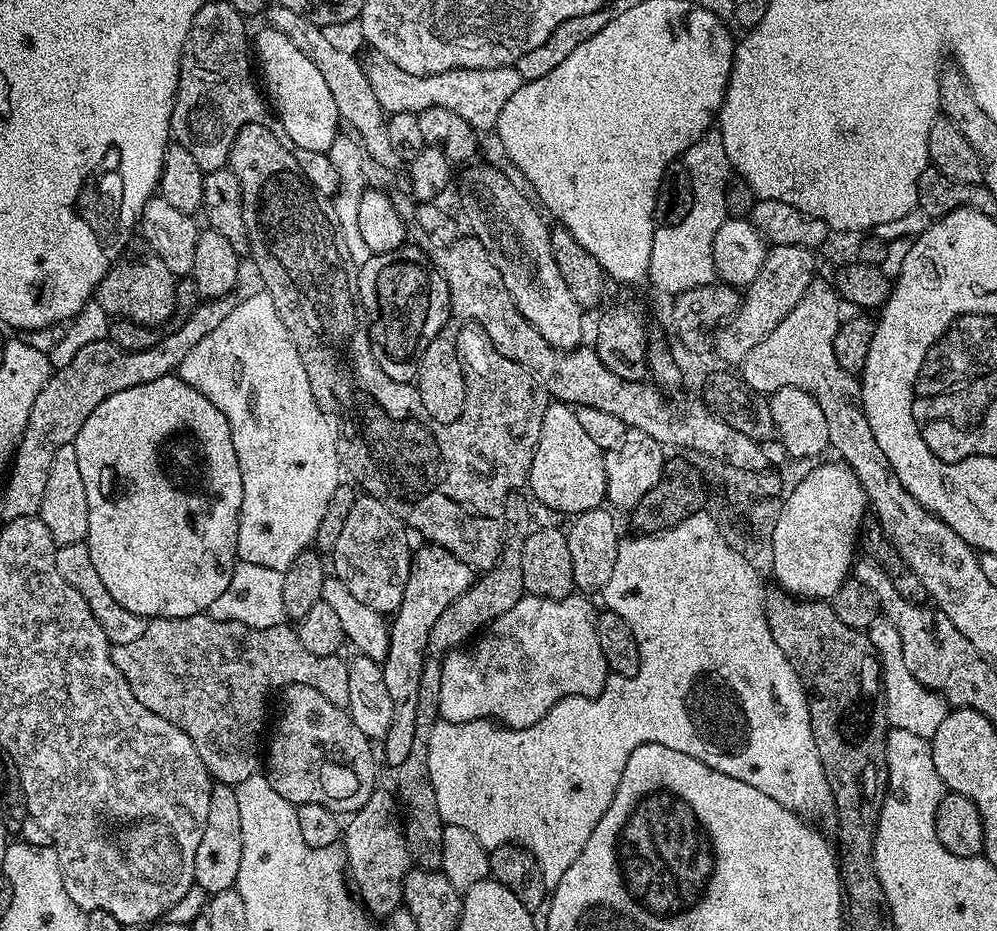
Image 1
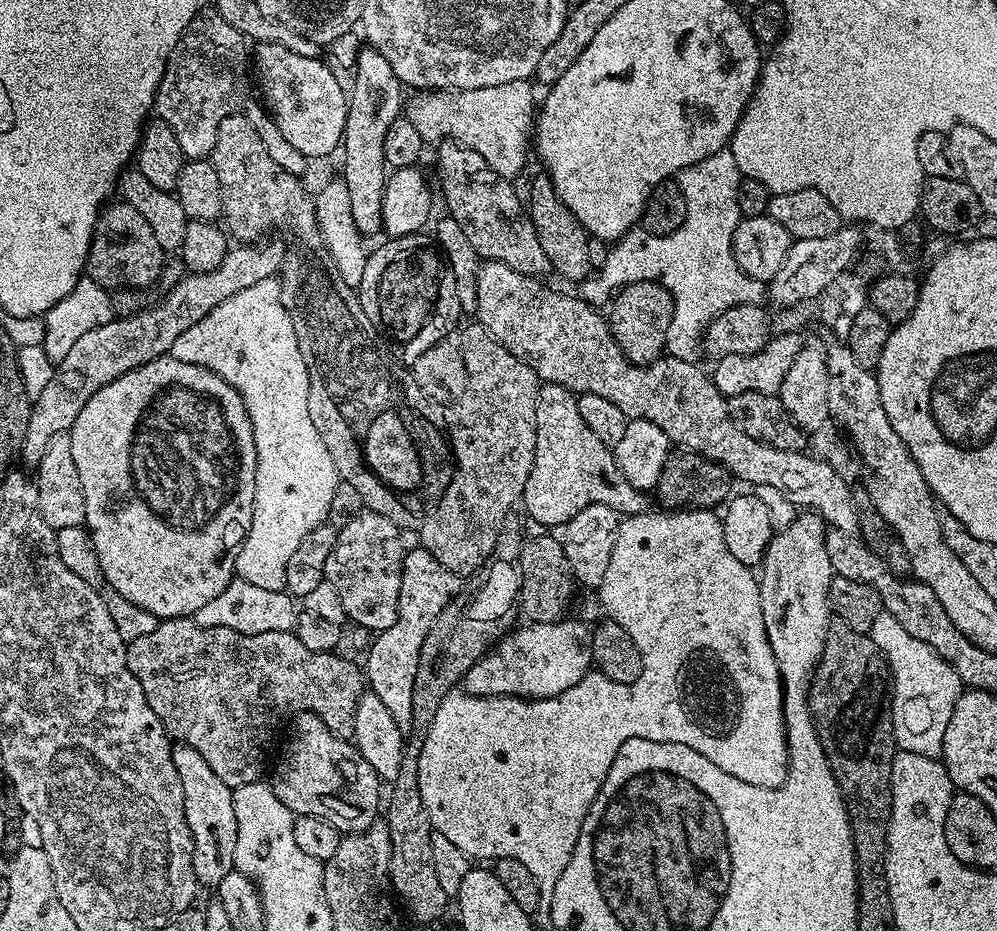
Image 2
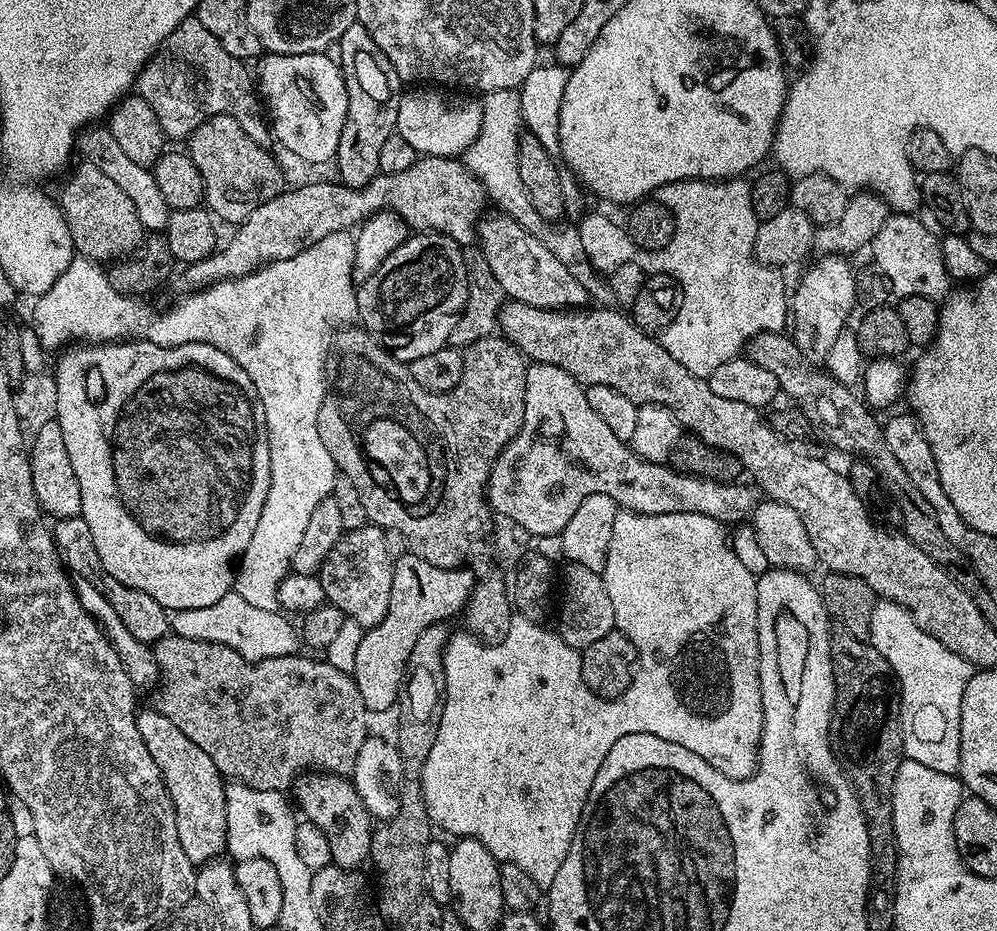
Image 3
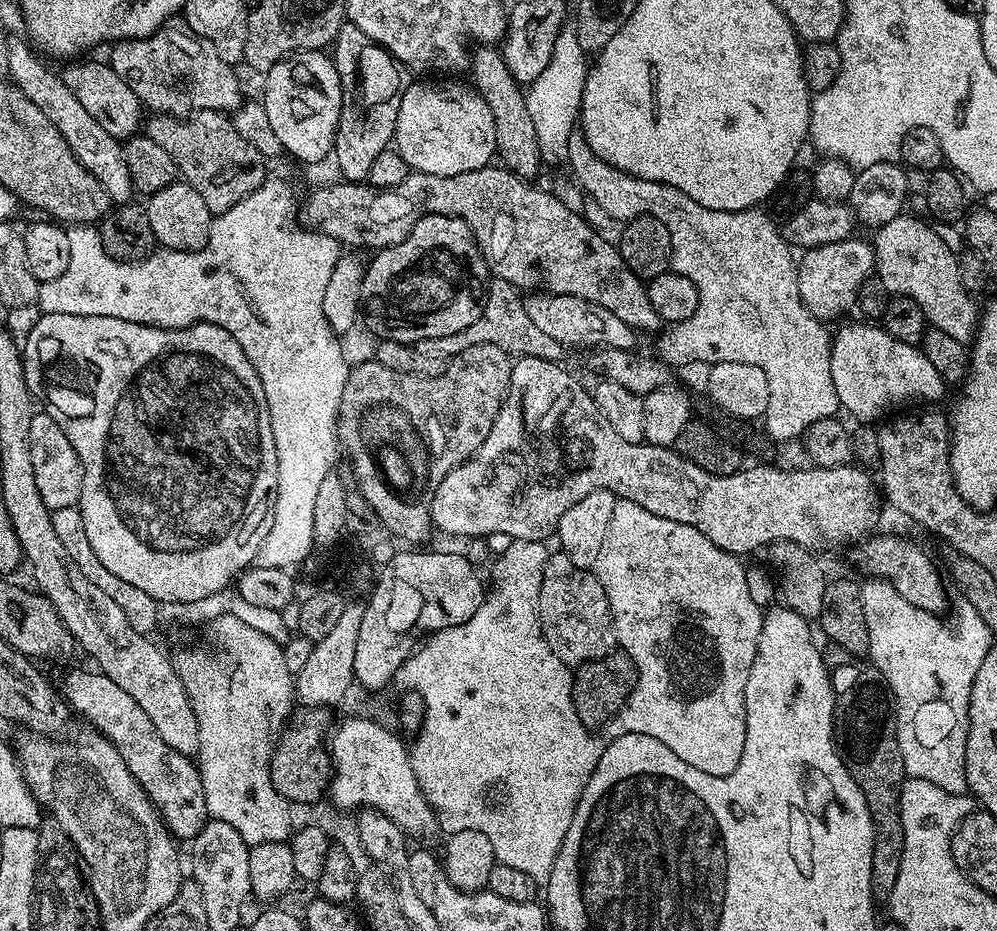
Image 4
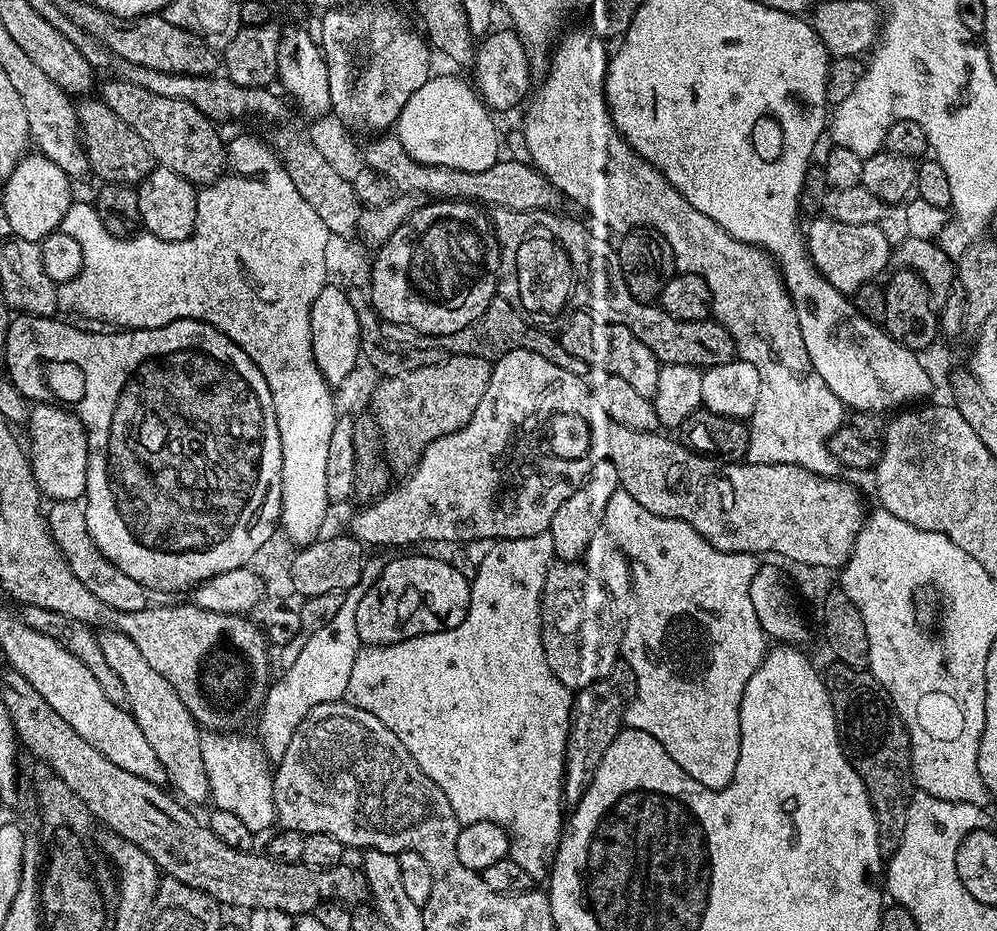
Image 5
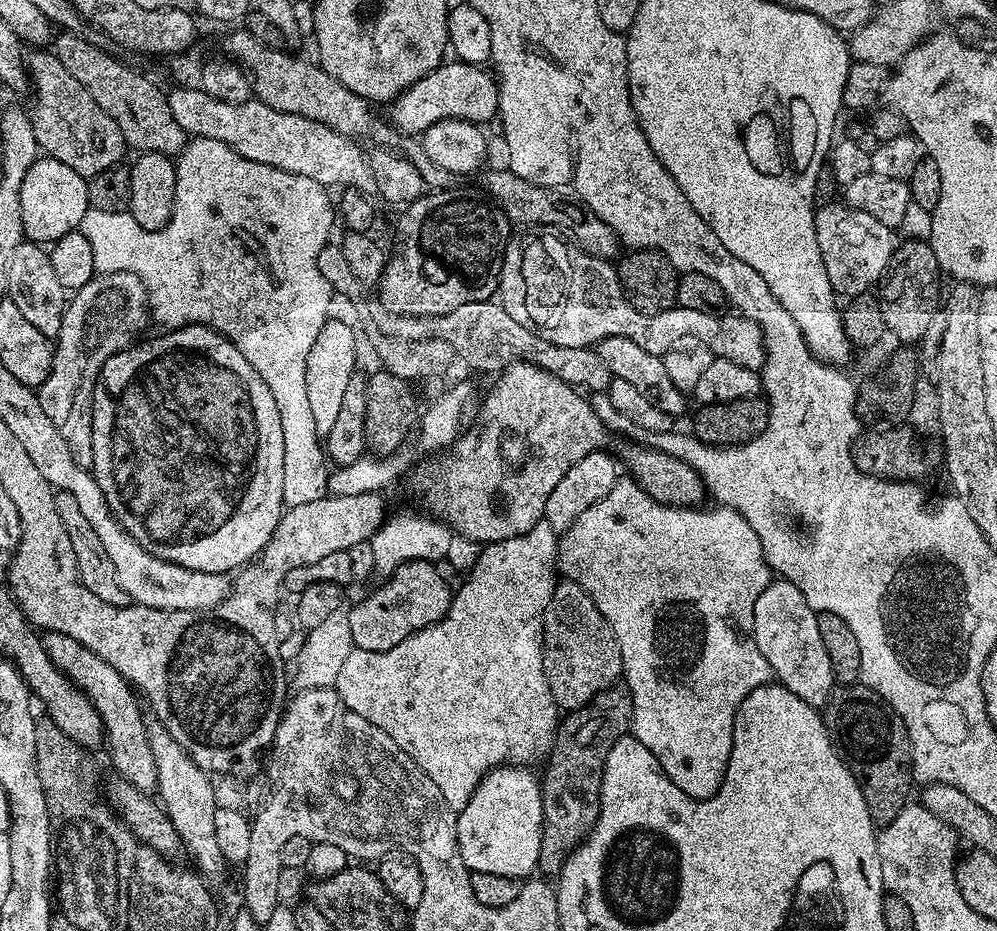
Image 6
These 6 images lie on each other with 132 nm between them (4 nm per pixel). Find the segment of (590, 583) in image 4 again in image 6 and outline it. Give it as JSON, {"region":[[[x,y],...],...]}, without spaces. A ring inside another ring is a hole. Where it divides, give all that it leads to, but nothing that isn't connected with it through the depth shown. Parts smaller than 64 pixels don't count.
{"region":[[[561,579],[553,590],[544,618],[544,662],[546,680],[560,710],[581,708],[621,679],[624,663],[618,638],[583,584]]]}

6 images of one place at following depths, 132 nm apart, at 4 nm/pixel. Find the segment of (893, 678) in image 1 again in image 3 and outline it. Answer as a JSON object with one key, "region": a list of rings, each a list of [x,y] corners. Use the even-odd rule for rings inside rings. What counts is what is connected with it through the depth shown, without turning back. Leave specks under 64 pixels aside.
{"region":[[[877,599],[874,614],[870,614],[870,630],[867,639],[890,662],[893,677],[898,685],[900,697],[900,729],[904,739],[904,755],[914,762],[922,762],[922,766],[930,766],[930,770],[938,770],[942,774],[956,774],[960,770],[960,719],[962,718],[962,690],[966,690],[966,682],[970,682],[974,671],[969,664],[954,650],[946,650],[938,638],[926,634],[918,622],[908,613],[907,608],[892,603],[891,600]]]}

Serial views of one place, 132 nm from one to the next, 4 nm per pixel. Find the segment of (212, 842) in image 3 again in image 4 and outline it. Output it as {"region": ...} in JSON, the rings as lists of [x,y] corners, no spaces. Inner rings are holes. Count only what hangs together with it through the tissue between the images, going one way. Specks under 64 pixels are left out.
{"region":[[[99,670],[91,671],[70,673],[64,680],[63,699],[75,713],[81,712],[114,745],[118,754],[122,754],[122,762],[126,762],[130,774],[134,774],[142,790],[146,790],[165,828],[173,837],[180,842],[195,840],[202,826],[210,819],[197,761],[178,754],[174,746],[162,742],[162,738],[158,738],[158,730],[154,730],[154,722],[150,722],[142,706],[138,706],[138,702],[134,702],[134,698],[130,698],[118,682]]]}

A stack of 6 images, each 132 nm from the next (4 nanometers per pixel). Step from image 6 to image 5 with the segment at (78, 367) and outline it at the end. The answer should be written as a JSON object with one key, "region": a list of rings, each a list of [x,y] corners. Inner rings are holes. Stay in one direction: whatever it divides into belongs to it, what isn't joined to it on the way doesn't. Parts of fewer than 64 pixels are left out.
{"region":[[[40,402],[29,411],[26,427],[28,436],[32,439],[32,448],[30,444],[32,473],[41,493],[52,502],[79,501],[86,490],[88,434],[75,412],[55,402]]]}

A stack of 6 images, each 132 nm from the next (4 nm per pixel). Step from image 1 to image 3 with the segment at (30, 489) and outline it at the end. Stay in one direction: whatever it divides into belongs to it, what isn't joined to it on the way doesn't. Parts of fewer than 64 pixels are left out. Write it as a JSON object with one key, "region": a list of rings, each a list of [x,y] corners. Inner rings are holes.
{"region":[[[421,155],[414,162],[414,166],[409,166],[406,170],[402,170],[399,174],[384,174],[377,173],[366,186],[362,188],[347,187],[341,184],[339,181],[335,182],[318,182],[318,183],[308,183],[298,187],[291,187],[279,192],[274,198],[269,200],[260,201],[260,205],[248,215],[245,220],[240,221],[238,227],[235,229],[236,232],[228,240],[228,245],[217,247],[216,251],[212,255],[206,257],[202,262],[194,262],[193,264],[187,265],[183,269],[184,273],[180,276],[180,284],[184,290],[199,290],[202,288],[207,288],[213,284],[217,284],[220,280],[227,280],[234,276],[245,276],[251,272],[258,271],[259,268],[264,267],[265,264],[272,264],[275,260],[285,260],[286,258],[294,258],[294,254],[302,254],[302,250],[307,248],[313,248],[318,242],[328,239],[330,236],[335,236],[337,234],[347,233],[349,230],[355,229],[357,226],[364,223],[364,221],[371,218],[375,212],[382,212],[385,210],[391,210],[397,212],[405,222],[407,222],[409,229],[415,230],[416,232],[441,232],[446,234],[450,238],[457,240],[462,246],[469,246],[468,244],[475,245],[478,240],[478,225],[482,219],[482,213],[485,211],[484,200],[486,201],[486,191],[485,188],[480,185],[480,179],[472,173],[471,167],[463,159],[448,157],[438,157],[438,156],[427,156]]]}

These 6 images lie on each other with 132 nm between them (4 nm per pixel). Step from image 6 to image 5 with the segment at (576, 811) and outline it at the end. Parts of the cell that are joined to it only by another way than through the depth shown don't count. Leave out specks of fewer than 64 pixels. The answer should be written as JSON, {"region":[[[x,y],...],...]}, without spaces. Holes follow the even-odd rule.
{"region":[[[618,666],[606,678],[594,682],[590,686],[579,689],[572,701],[572,722],[568,726],[568,749],[564,751],[564,802],[575,806],[586,794],[586,790],[594,782],[594,770],[598,770],[598,762],[602,762],[602,754],[606,754],[606,746],[614,742],[619,734],[624,719],[624,710],[636,695],[636,675],[627,666]]]}

